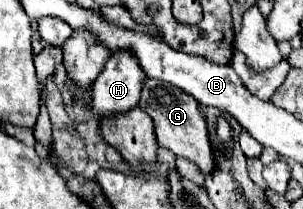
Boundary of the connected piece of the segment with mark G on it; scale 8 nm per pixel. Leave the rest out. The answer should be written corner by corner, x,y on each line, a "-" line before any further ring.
145,79
141,91
141,109
147,111
155,123
157,141
161,147
173,151
177,157
193,161
203,173
213,171
213,151
207,137
207,123
199,109
199,103
191,99
185,91
171,87
169,83
159,83
159,79

